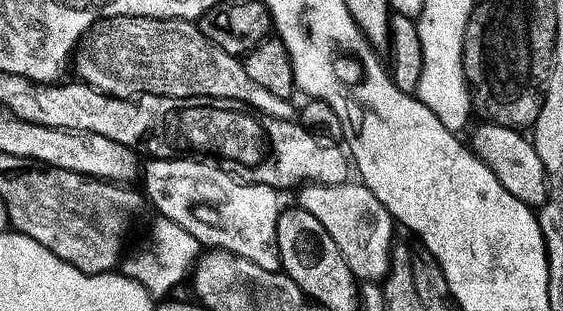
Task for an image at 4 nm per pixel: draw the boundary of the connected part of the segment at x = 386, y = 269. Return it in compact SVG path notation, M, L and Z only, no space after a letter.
M345 184L343 186L313 186L305 185L299 191L300 202L299 209L310 212L310 216L314 216L314 220L318 220L318 224L322 224L322 228L326 228L326 232L330 232L330 240L334 240L334 244L338 244L338 248L342 252L342 256L346 256L346 264L350 264L350 268L354 272L354 276L361 283L376 282L383 283L388 277L392 269L392 256L394 253L394 245L392 241L396 238L397 223L394 221L392 213L388 211L382 204L382 200L378 200L378 196L374 196L374 192L370 192L370 188L366 188L363 184Z

